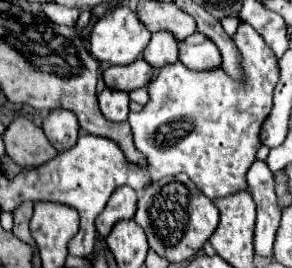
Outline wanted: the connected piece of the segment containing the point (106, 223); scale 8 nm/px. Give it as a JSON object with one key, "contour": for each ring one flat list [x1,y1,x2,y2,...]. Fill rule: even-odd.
{"contour":[[121,186,117,188,109,202,105,204,103,212,97,216,95,220,95,228,101,236,107,236,113,228,113,224,117,220,129,220,135,216,135,208,137,208,137,192,129,186]]}

